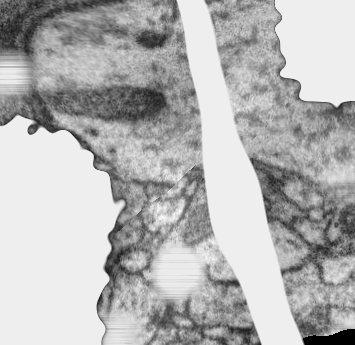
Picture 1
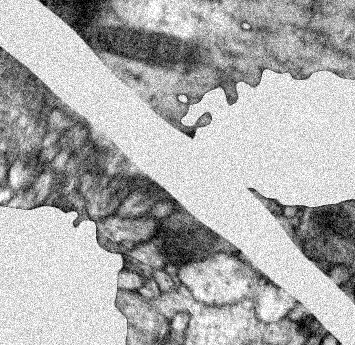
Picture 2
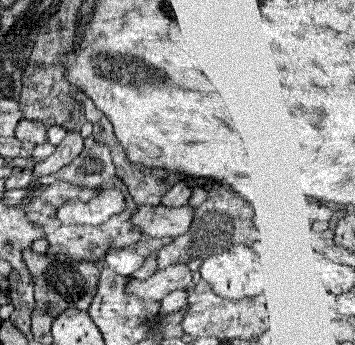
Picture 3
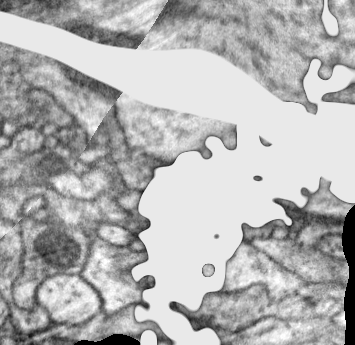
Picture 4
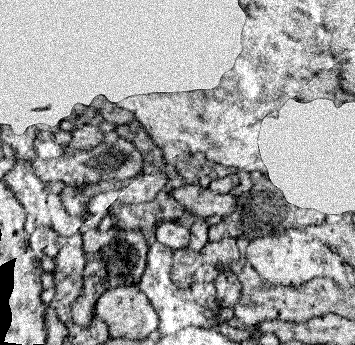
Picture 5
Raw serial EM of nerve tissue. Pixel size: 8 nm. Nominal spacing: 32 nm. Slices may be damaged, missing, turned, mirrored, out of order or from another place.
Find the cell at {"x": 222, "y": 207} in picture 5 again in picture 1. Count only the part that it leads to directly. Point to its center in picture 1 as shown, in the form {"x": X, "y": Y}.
{"x": 156, "y": 215}

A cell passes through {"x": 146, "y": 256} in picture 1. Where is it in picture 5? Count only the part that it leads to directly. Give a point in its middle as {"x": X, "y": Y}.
{"x": 173, "y": 235}

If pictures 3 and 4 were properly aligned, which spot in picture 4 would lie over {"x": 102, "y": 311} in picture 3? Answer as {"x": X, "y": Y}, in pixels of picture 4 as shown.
{"x": 98, "y": 273}

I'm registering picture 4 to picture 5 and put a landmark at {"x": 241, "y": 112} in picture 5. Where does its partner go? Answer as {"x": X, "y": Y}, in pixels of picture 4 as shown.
{"x": 220, "y": 25}

